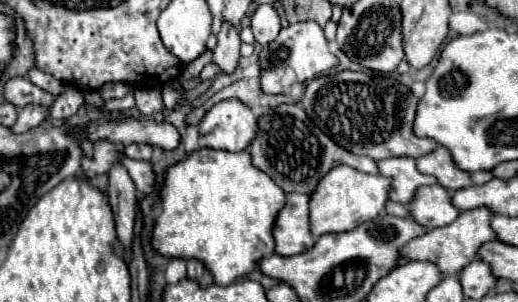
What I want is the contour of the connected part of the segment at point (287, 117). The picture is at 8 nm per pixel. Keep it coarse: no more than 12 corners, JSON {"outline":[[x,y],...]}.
{"outline":[[296,104],[260,116],[248,152],[284,192],[316,192],[340,164],[378,174]]}

